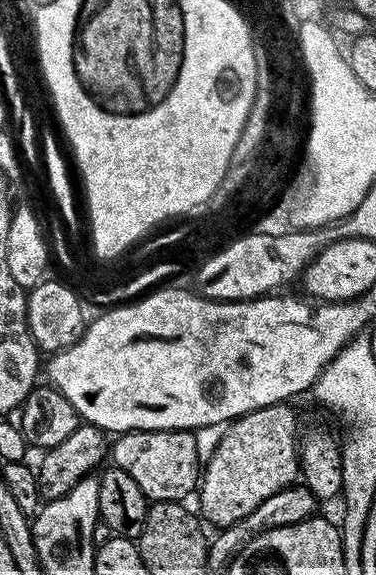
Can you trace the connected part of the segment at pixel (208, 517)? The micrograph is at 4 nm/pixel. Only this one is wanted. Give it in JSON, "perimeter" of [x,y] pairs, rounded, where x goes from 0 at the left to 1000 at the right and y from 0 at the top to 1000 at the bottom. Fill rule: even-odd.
{"perimeter":[[[745,701],[662,715],[585,751],[596,753],[585,757],[561,797],[553,802],[548,797],[524,845],[524,892],[553,915],[572,913],[574,922],[609,917],[652,903],[662,889],[694,882],[715,861],[737,861],[737,854],[787,842],[801,823],[801,744],[774,708],[771,703]]]}

